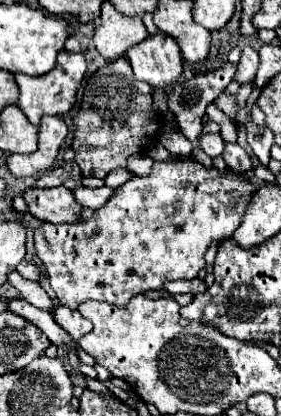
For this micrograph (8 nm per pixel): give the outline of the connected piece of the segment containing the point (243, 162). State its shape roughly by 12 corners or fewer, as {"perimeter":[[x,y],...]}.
{"perimeter":[[226,142],[222,158],[238,174],[252,170],[252,158],[238,144]]}

